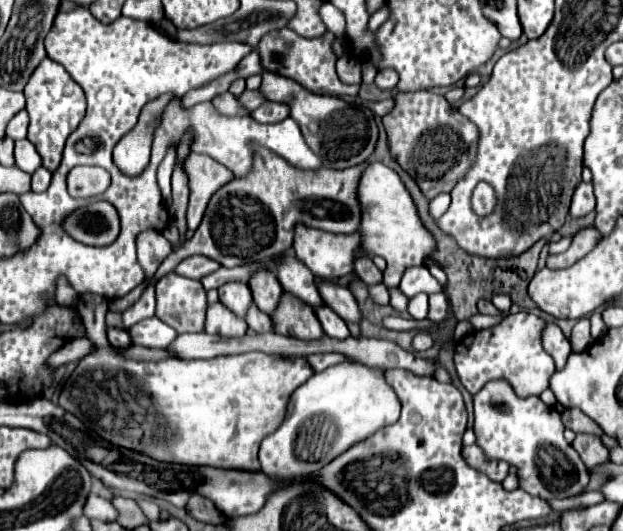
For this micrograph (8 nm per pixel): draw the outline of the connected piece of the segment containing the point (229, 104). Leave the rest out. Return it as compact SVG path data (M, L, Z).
M229 91L227 93L221 93L221 95L215 95L215 99L211 99L211 103L223 115L247 115L247 111L241 109L241 105L237 103L237 97L231 95Z

